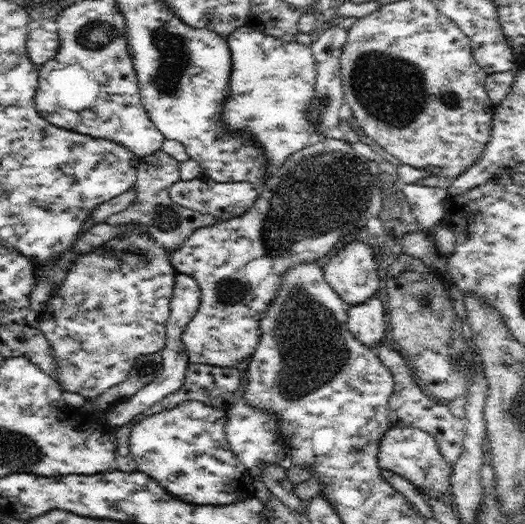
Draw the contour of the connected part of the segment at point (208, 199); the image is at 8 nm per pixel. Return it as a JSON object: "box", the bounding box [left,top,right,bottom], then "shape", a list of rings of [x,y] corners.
{"box":[169,174,258,221],"shape":[[[205,174],[193,180],[179,179],[169,189],[170,197],[179,205],[197,213],[212,214],[219,221],[226,221],[245,214],[257,200],[258,194],[252,183],[248,182],[215,182]]]}

